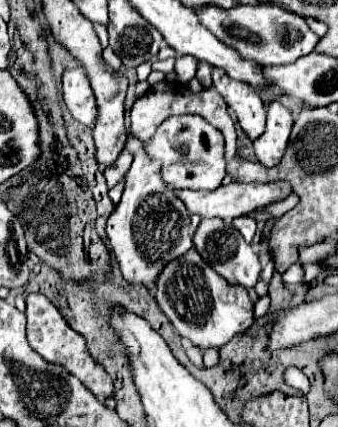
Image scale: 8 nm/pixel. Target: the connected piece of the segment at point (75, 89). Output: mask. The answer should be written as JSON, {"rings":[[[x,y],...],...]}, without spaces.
{"rings":[[[80,66],[64,68],[62,72],[62,98],[70,114],[86,124],[92,126],[96,118],[96,106],[94,106],[94,94],[90,88],[90,82],[86,80],[86,72]]]}

